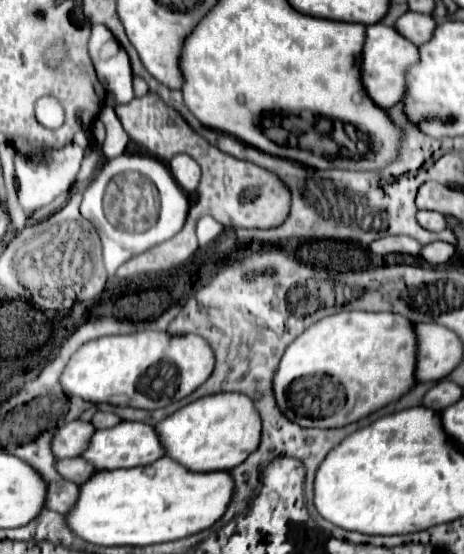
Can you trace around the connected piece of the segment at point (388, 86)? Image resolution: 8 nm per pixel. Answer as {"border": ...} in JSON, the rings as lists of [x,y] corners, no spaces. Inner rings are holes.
{"border":[[[370,24],[366,26],[366,42],[362,48],[362,60],[360,60],[360,80],[370,96],[370,100],[376,106],[394,106],[402,98],[404,90],[404,72],[410,64],[418,62],[418,48],[402,38],[394,28],[382,26],[382,24]]]}

